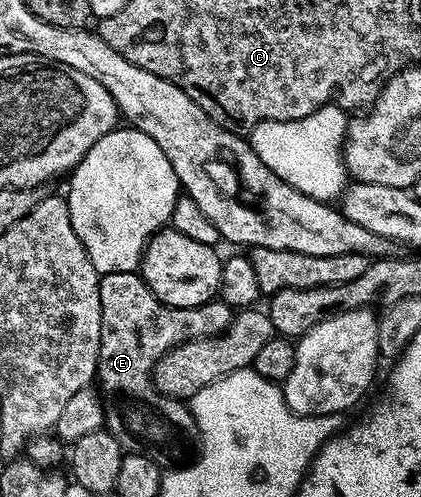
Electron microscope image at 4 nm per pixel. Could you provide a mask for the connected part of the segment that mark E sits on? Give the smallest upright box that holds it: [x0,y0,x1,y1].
[96,271,232,466]

